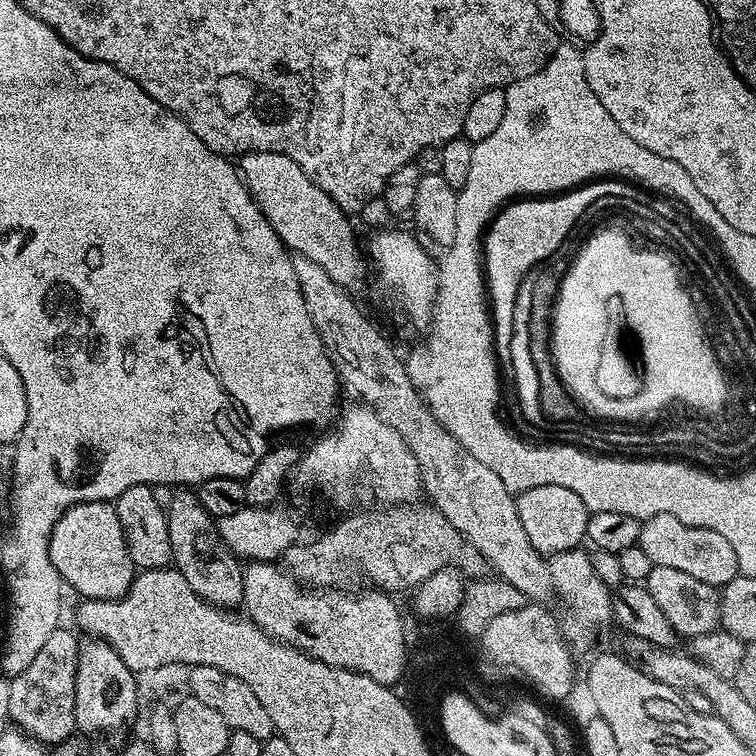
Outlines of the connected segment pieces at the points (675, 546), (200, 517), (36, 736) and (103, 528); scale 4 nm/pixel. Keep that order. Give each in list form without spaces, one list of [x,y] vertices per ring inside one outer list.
[[[654,514],[643,521],[640,526],[640,543],[642,550],[650,557],[652,565],[670,566],[673,570],[686,570],[686,574],[698,578],[698,582],[706,582],[718,590],[738,575],[738,554],[734,554],[734,546],[718,534],[718,530],[696,528],[693,524],[674,518],[674,514]]]
[[[176,490],[172,501],[166,509],[170,546],[172,547],[172,564],[176,571],[190,582],[190,590],[198,594],[208,604],[215,604],[225,610],[236,610],[244,603],[244,568],[240,557],[234,555],[222,542],[220,532],[216,529],[216,520],[198,502],[195,491]]]
[[[57,626],[46,638],[42,650],[38,650],[36,657],[30,661],[30,666],[10,680],[9,721],[24,735],[44,746],[63,744],[77,731],[74,682],[78,674],[80,640],[75,631],[72,633],[64,627]]]
[[[99,500],[67,508],[48,540],[50,562],[54,562],[61,581],[90,600],[119,600],[126,595],[134,579],[134,565],[124,531],[111,503]]]

